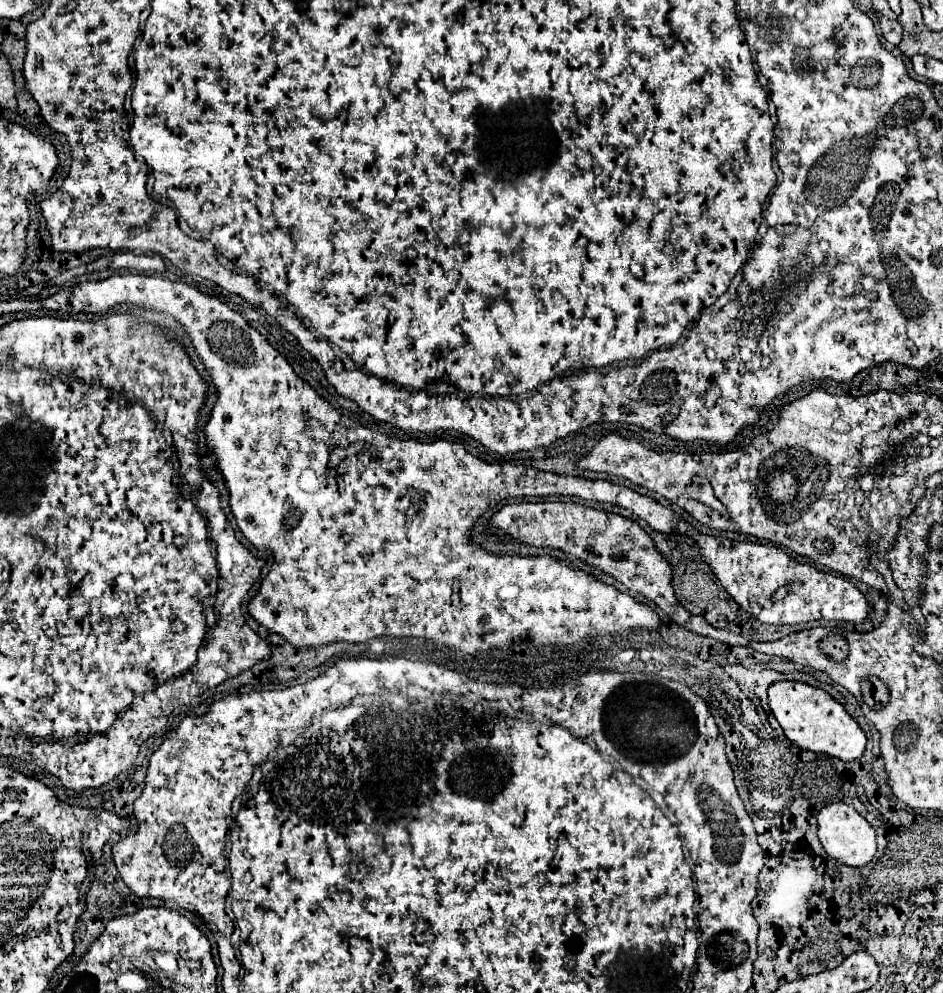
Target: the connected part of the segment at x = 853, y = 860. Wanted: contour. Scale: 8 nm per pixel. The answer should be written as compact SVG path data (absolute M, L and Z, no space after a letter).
M838 802L838 804L828 804L818 812L818 838L822 842L822 848L828 852L830 858L858 868L868 864L874 854L876 854L876 834L874 828L856 812L854 806Z

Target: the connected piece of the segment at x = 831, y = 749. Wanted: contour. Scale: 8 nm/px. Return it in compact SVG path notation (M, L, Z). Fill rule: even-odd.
M774 682L768 688L768 704L784 728L784 734L804 750L824 752L840 760L856 760L866 750L866 734L862 728L852 720L846 708L822 688L814 688L804 682Z

